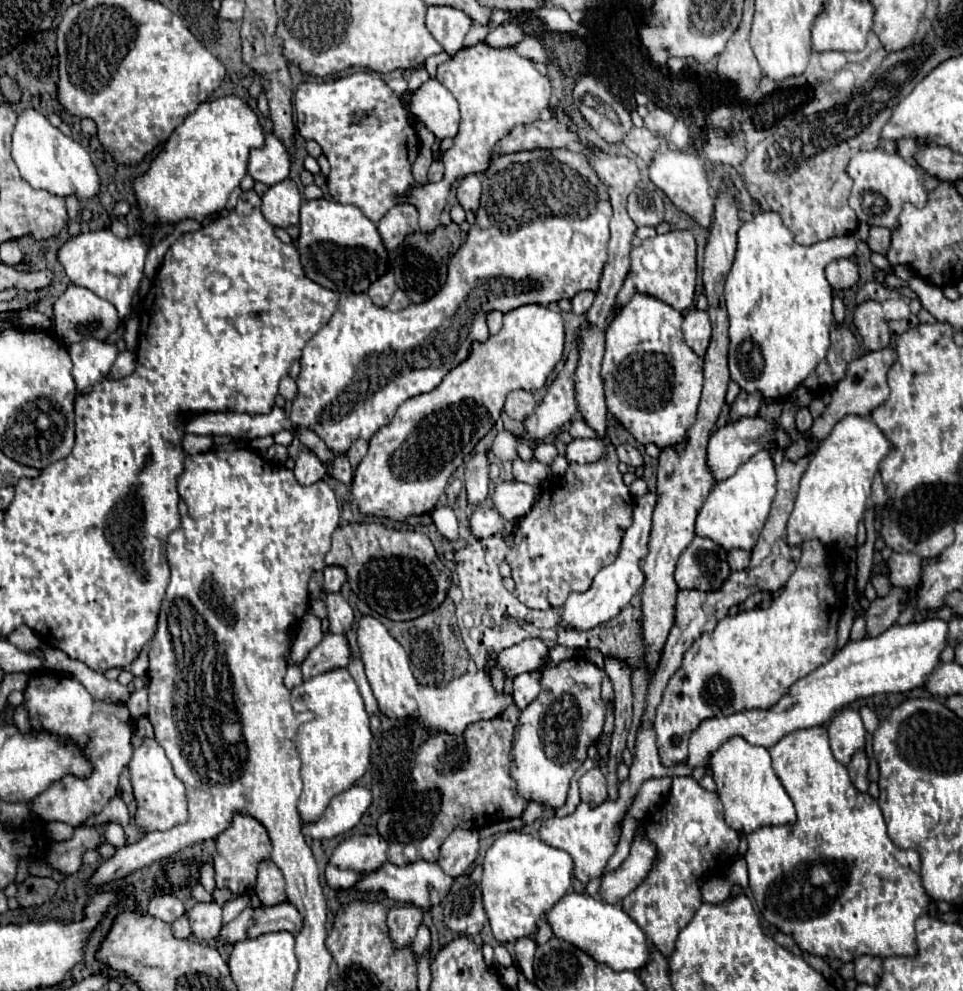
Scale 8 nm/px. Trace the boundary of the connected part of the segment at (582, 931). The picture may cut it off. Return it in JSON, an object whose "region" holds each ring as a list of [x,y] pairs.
{"region":[[[571,893],[555,903],[547,913],[547,921],[551,923],[555,937],[587,951],[595,961],[609,965],[613,971],[639,971],[651,963],[647,933],[621,909],[621,905],[607,905],[587,893]]]}

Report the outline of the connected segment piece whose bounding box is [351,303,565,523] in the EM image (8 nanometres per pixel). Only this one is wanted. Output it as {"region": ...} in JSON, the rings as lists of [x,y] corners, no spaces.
{"region":[[[552,303],[547,307],[523,305],[507,313],[503,317],[503,329],[489,337],[487,343],[475,345],[471,357],[463,365],[451,369],[439,387],[435,387],[431,393],[411,397],[399,405],[393,421],[381,427],[369,441],[369,451],[353,475],[351,497],[363,515],[405,523],[407,517],[429,513],[437,505],[439,497],[445,493],[451,473],[463,463],[465,455],[473,451],[479,439],[483,439],[499,419],[505,397],[515,389],[535,391],[545,387],[547,377],[563,357],[565,329],[559,312],[557,303]]]}

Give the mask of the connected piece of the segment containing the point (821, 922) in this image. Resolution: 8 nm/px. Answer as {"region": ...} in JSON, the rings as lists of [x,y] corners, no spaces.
{"region":[[[825,727],[799,729],[785,735],[771,749],[773,769],[789,797],[795,797],[797,823],[791,827],[761,827],[747,835],[749,887],[761,915],[785,935],[793,935],[801,951],[837,957],[843,963],[869,953],[881,959],[915,955],[915,919],[927,913],[929,897],[921,885],[919,855],[903,851],[887,835],[879,803],[853,789],[847,769],[835,761]]]}

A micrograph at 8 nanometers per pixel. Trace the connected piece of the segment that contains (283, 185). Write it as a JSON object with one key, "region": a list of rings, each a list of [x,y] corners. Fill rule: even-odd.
{"region":[[[285,179],[277,185],[271,185],[263,195],[263,217],[275,227],[289,227],[299,223],[301,195],[297,185],[291,179]]]}

